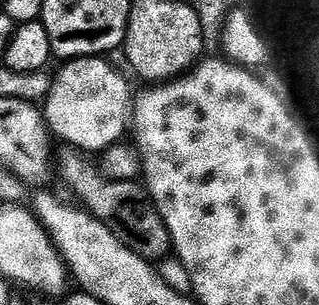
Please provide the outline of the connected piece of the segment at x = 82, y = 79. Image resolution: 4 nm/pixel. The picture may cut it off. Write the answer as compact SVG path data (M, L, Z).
M85 56L82 60L71 60L60 65L61 69L55 72L53 76L53 86L49 91L49 95L45 97L43 101L43 115L45 123L47 125L48 131L52 133L54 137L57 136L64 142L68 147L74 150L80 150L85 154L93 154L89 152L94 152L94 154L100 154L105 151L105 149L110 148L112 144L120 144L126 139L125 131L128 133L131 128L131 117L135 109L135 92L129 89L129 84L125 81L125 76L121 72L116 72L111 65L108 64L108 59L99 56Z

